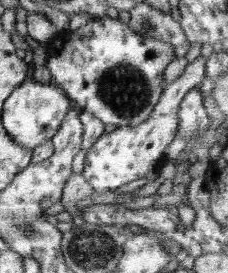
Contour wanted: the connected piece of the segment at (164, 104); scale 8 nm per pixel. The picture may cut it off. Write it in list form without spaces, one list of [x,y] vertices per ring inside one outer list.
[[[196,59],[187,64],[181,76],[174,80],[174,82],[167,84],[162,90],[160,100],[158,100],[156,108],[152,110],[152,114],[148,116],[148,120],[144,120],[142,124],[136,126],[117,127],[115,131],[102,134],[102,136],[97,139],[97,142],[89,148],[82,174],[88,181],[88,184],[92,187],[93,192],[118,192],[122,189],[128,189],[135,186],[137,180],[145,178],[145,174],[148,171],[155,170],[160,172],[165,163],[164,150],[166,150],[166,147],[168,147],[177,136],[178,125],[180,122],[178,118],[178,110],[182,99],[185,94],[189,90],[194,89],[198,83],[206,82],[205,64],[204,70],[200,70],[200,68],[194,66],[194,62],[196,62]]]

